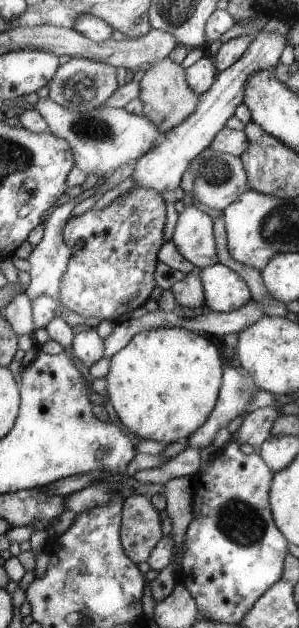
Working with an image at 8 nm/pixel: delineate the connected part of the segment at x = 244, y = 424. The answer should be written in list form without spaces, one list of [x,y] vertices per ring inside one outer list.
[[[274,406],[260,407],[250,411],[243,418],[240,426],[235,430],[231,438],[240,444],[259,446],[270,435],[270,427],[273,420],[280,415]]]

